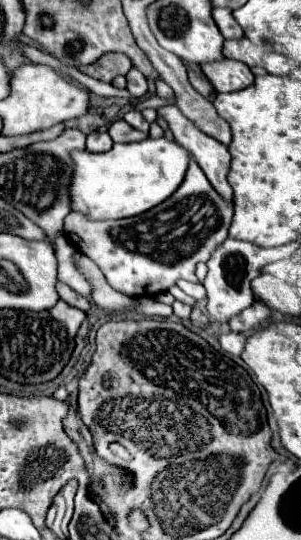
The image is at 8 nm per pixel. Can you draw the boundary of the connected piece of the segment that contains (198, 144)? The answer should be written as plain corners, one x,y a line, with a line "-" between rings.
177,105
159,107
157,113
169,123
169,129
171,129
175,141
193,155
193,159
207,175
213,189
225,201
233,201
233,189
227,181
227,171
229,171
229,163
231,163
231,155
229,155
227,147
221,145
219,141
215,141
213,137
201,133
185,115
181,115

